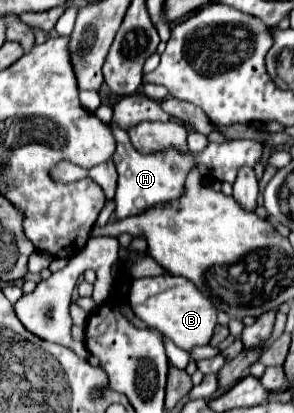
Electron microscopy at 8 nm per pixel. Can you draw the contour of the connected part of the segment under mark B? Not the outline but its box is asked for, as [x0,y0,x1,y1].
[128,275,216,351]

